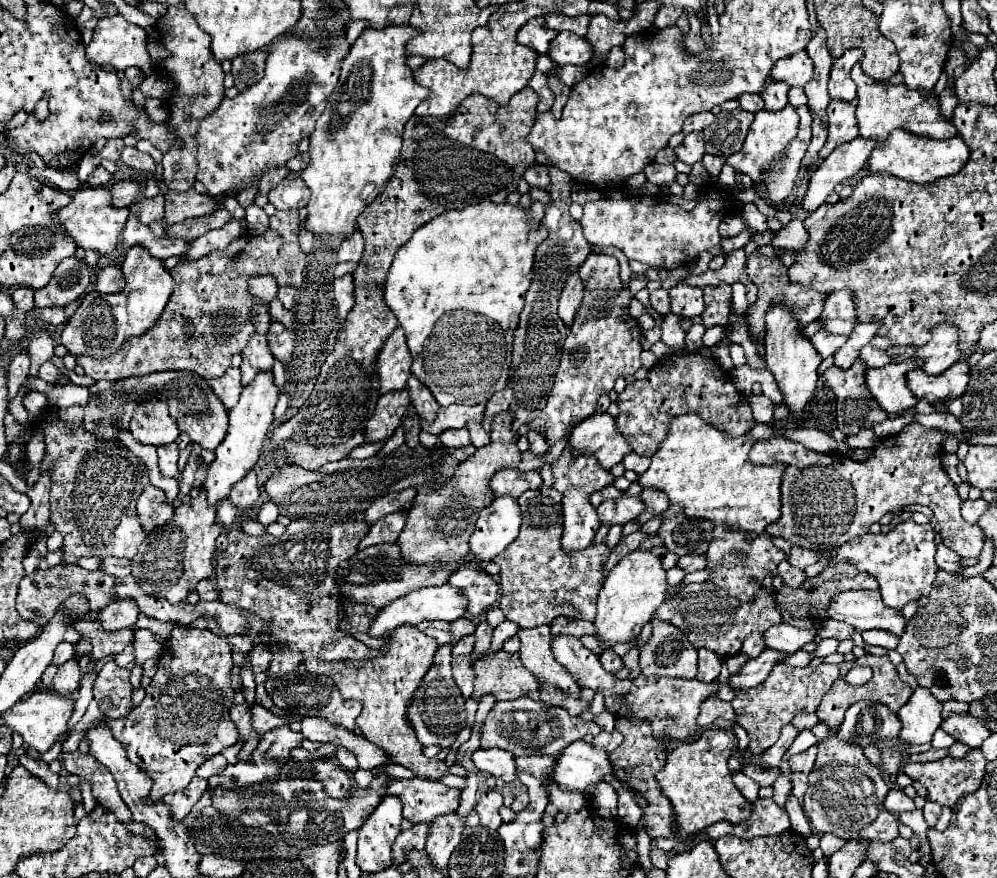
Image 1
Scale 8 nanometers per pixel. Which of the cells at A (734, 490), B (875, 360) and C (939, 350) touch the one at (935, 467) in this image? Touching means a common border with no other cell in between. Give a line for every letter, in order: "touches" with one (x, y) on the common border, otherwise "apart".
A: touches (780, 484)
B: apart
C: apart

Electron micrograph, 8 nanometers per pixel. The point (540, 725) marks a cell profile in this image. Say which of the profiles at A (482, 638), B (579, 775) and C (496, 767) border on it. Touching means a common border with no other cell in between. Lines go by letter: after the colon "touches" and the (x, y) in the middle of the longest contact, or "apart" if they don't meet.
A: apart
B: touches (570, 742)
C: touches (499, 748)

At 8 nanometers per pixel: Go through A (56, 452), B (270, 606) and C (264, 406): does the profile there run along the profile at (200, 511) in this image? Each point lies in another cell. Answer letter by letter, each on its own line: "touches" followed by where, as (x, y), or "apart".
A: touches (139, 546)
B: touches (212, 564)
C: touches (206, 498)

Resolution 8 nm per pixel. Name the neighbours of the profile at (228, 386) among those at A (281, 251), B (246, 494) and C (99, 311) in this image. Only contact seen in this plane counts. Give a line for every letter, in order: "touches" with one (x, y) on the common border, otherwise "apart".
A: touches (221, 375)
B: apart
C: apart

